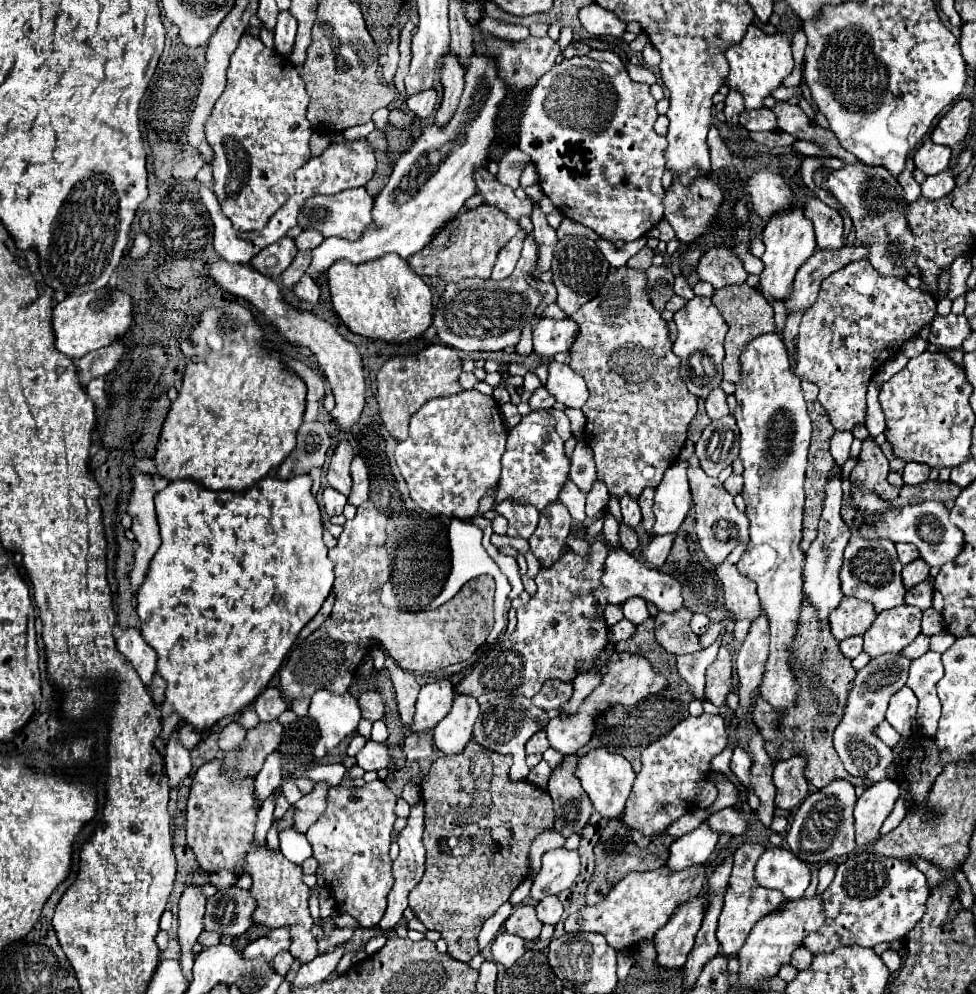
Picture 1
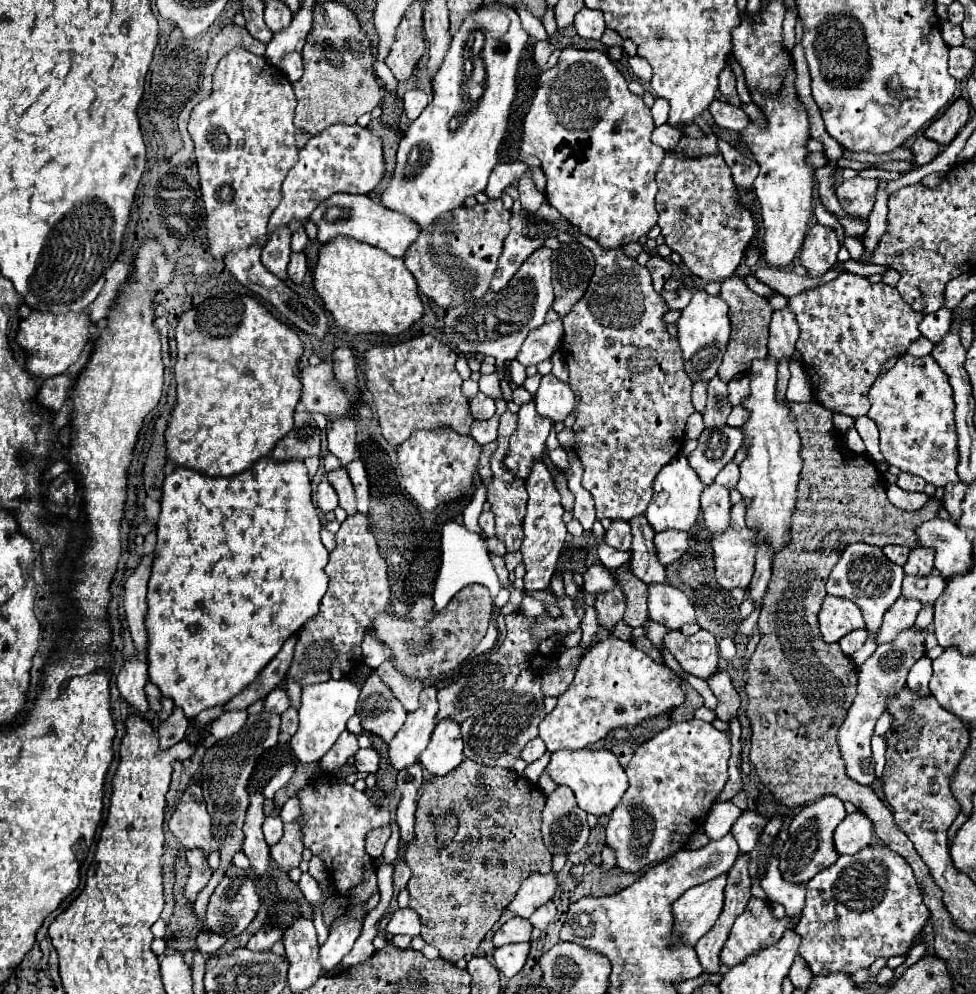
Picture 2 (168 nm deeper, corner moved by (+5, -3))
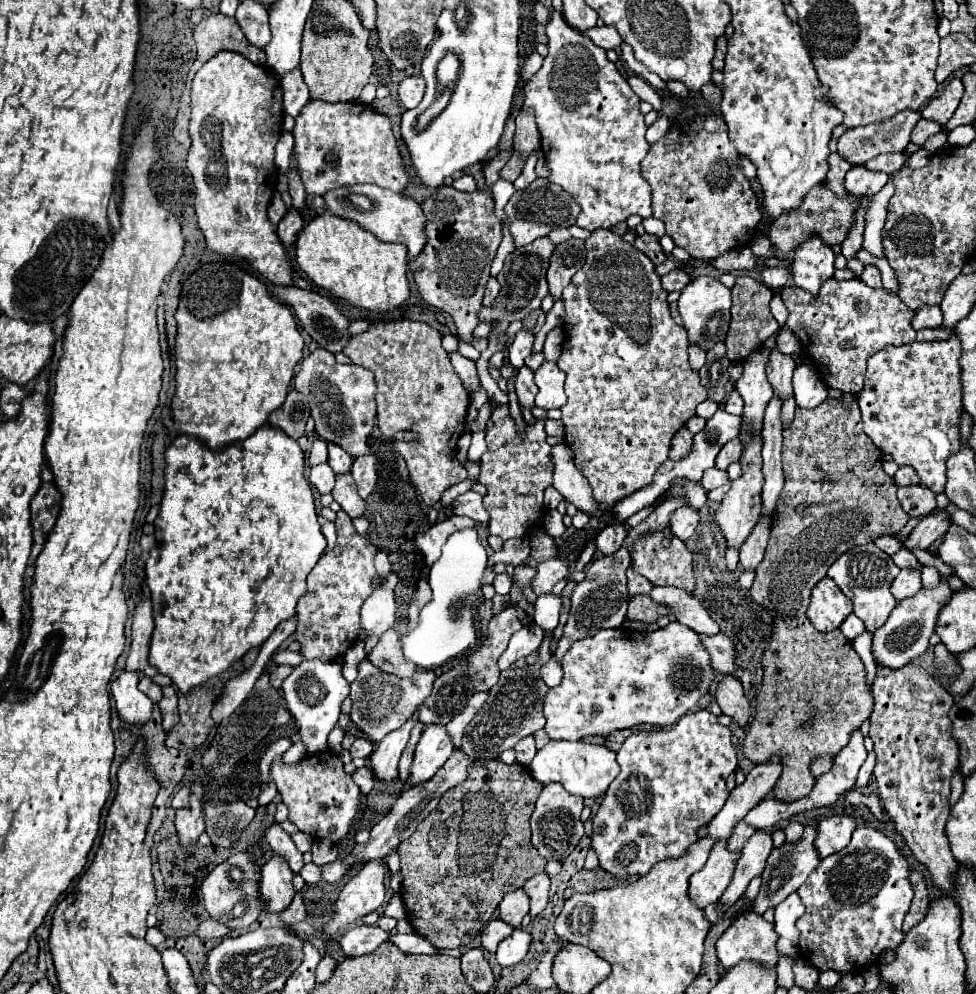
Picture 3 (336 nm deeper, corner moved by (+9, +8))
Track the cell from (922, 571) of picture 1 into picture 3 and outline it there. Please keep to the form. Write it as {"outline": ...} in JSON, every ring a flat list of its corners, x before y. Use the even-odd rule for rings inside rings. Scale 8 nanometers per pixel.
{"outline":[[935,509,933,513,925,515,917,527,911,531,909,539,905,541,907,549,919,547,919,549,929,549,937,539,941,539,947,531,947,527,951,527,951,517,947,515,945,509]]}

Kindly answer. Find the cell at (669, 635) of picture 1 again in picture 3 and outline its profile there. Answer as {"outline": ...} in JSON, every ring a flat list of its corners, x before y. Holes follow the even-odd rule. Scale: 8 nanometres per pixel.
{"outline":[[717,633,713,637,701,635,701,641,711,655,711,667,715,671,719,671,723,675,731,675,737,669,735,643,727,635,723,635,723,633]]}

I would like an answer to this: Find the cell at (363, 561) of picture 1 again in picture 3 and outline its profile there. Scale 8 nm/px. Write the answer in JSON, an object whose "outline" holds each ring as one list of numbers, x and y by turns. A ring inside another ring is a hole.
{"outline":[[345,511,337,513,337,545,325,553,307,575,307,595,297,603,297,641,301,643,301,655,305,659,335,661,339,659,357,639,359,631,359,609,363,601,377,587,379,577,373,567,377,547,369,545,353,527]]}

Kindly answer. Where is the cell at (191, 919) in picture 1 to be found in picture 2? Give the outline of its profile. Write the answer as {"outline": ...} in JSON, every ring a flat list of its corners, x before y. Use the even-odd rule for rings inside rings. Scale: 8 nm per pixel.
{"outline":[[189,850,187,862,191,866,191,872,189,872,189,880,183,888,183,898,187,900,187,904,193,904,197,894,207,886,207,882,211,878,211,868,201,850]]}

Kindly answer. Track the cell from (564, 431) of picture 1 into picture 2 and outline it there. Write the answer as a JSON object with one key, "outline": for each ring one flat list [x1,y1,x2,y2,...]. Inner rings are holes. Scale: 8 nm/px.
{"outline":[[555,448,555,450,549,450,549,458,553,460,553,464,555,466,559,466,561,470,565,470,567,468,567,452,565,452,565,448]]}

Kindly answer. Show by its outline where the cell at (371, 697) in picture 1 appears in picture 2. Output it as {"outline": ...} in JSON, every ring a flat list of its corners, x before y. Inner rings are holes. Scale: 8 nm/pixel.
{"outline":[[373,672,361,688,357,716,361,718,361,724,367,732,381,736,385,742,391,742,395,732,403,726,407,712]]}

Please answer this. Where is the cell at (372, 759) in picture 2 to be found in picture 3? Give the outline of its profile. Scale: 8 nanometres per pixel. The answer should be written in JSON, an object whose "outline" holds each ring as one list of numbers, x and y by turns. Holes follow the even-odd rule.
{"outline":[[357,739,353,745,351,745,351,757,353,759,367,759,373,751,373,743,369,739]]}

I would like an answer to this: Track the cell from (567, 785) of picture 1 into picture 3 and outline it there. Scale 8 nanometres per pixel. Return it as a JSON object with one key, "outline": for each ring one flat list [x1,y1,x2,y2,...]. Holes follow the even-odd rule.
{"outline":[[559,783,543,787,543,793,537,799,537,807,531,815,531,845,539,851,543,859,547,861,555,859,563,863,565,857,571,855,571,851,583,837,581,811,583,811,583,797,567,793]]}

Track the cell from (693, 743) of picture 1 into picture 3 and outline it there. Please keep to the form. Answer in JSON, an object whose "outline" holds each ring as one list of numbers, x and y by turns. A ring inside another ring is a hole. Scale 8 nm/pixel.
{"outline":[[701,709,683,715,677,725,633,733,619,749,617,763,621,765,621,773,609,785,605,799,593,817,591,849,597,853,601,869,627,879,647,875,659,861,683,857,687,849,699,841,697,831,711,823,729,797,725,783,729,773,737,769,737,755,731,743,731,731,723,727,713,713]]}

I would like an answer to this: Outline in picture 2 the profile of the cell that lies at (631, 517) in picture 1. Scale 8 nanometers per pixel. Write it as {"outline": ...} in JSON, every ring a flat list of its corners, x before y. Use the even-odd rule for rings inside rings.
{"outline":[[617,518,615,522,611,522,607,534,605,534,605,542,617,550,631,550,631,524,627,520]]}

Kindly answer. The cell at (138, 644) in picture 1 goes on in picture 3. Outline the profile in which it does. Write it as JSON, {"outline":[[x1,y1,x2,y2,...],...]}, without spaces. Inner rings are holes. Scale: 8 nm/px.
{"outline":[[123,671,113,683,111,693,115,697,115,709,121,721,129,725,143,725,151,719,151,699,137,689,139,673]]}

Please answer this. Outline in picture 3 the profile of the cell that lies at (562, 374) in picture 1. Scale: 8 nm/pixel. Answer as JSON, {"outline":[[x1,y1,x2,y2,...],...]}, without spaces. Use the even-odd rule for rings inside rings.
{"outline":[[545,361,537,371,535,371,535,383,539,387,539,393,535,397,535,405,549,411,549,409,559,409,565,405,567,395,563,391,565,375,553,361]]}

